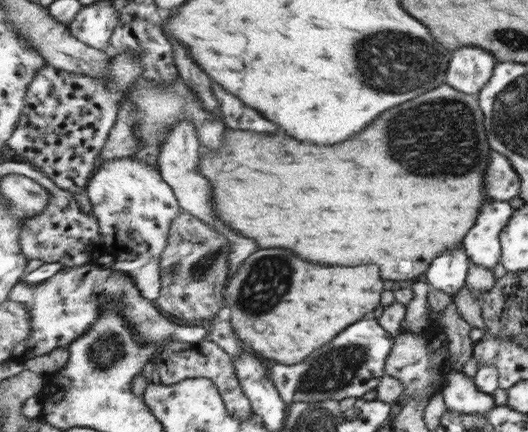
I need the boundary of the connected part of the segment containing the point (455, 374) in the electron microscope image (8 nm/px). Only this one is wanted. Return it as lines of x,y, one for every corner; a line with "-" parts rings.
449,370
444,379
448,381
441,392
448,410
465,414
485,414
496,407
494,395
479,390
474,379
462,371

